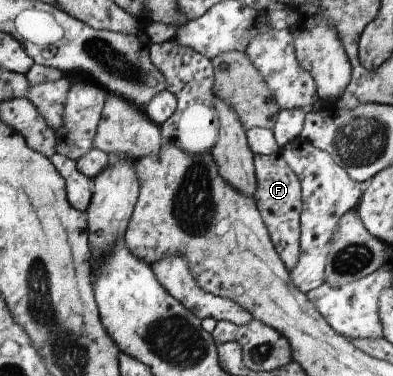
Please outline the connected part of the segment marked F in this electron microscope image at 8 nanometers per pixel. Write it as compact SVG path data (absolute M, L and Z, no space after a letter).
M281 152L273 154L256 155L257 193L255 199L257 207L261 212L262 219L265 220L269 234L273 243L280 253L285 266L290 272L297 266L301 252L300 238L301 227L299 215L303 206L301 185L299 177L290 169L284 161Z

